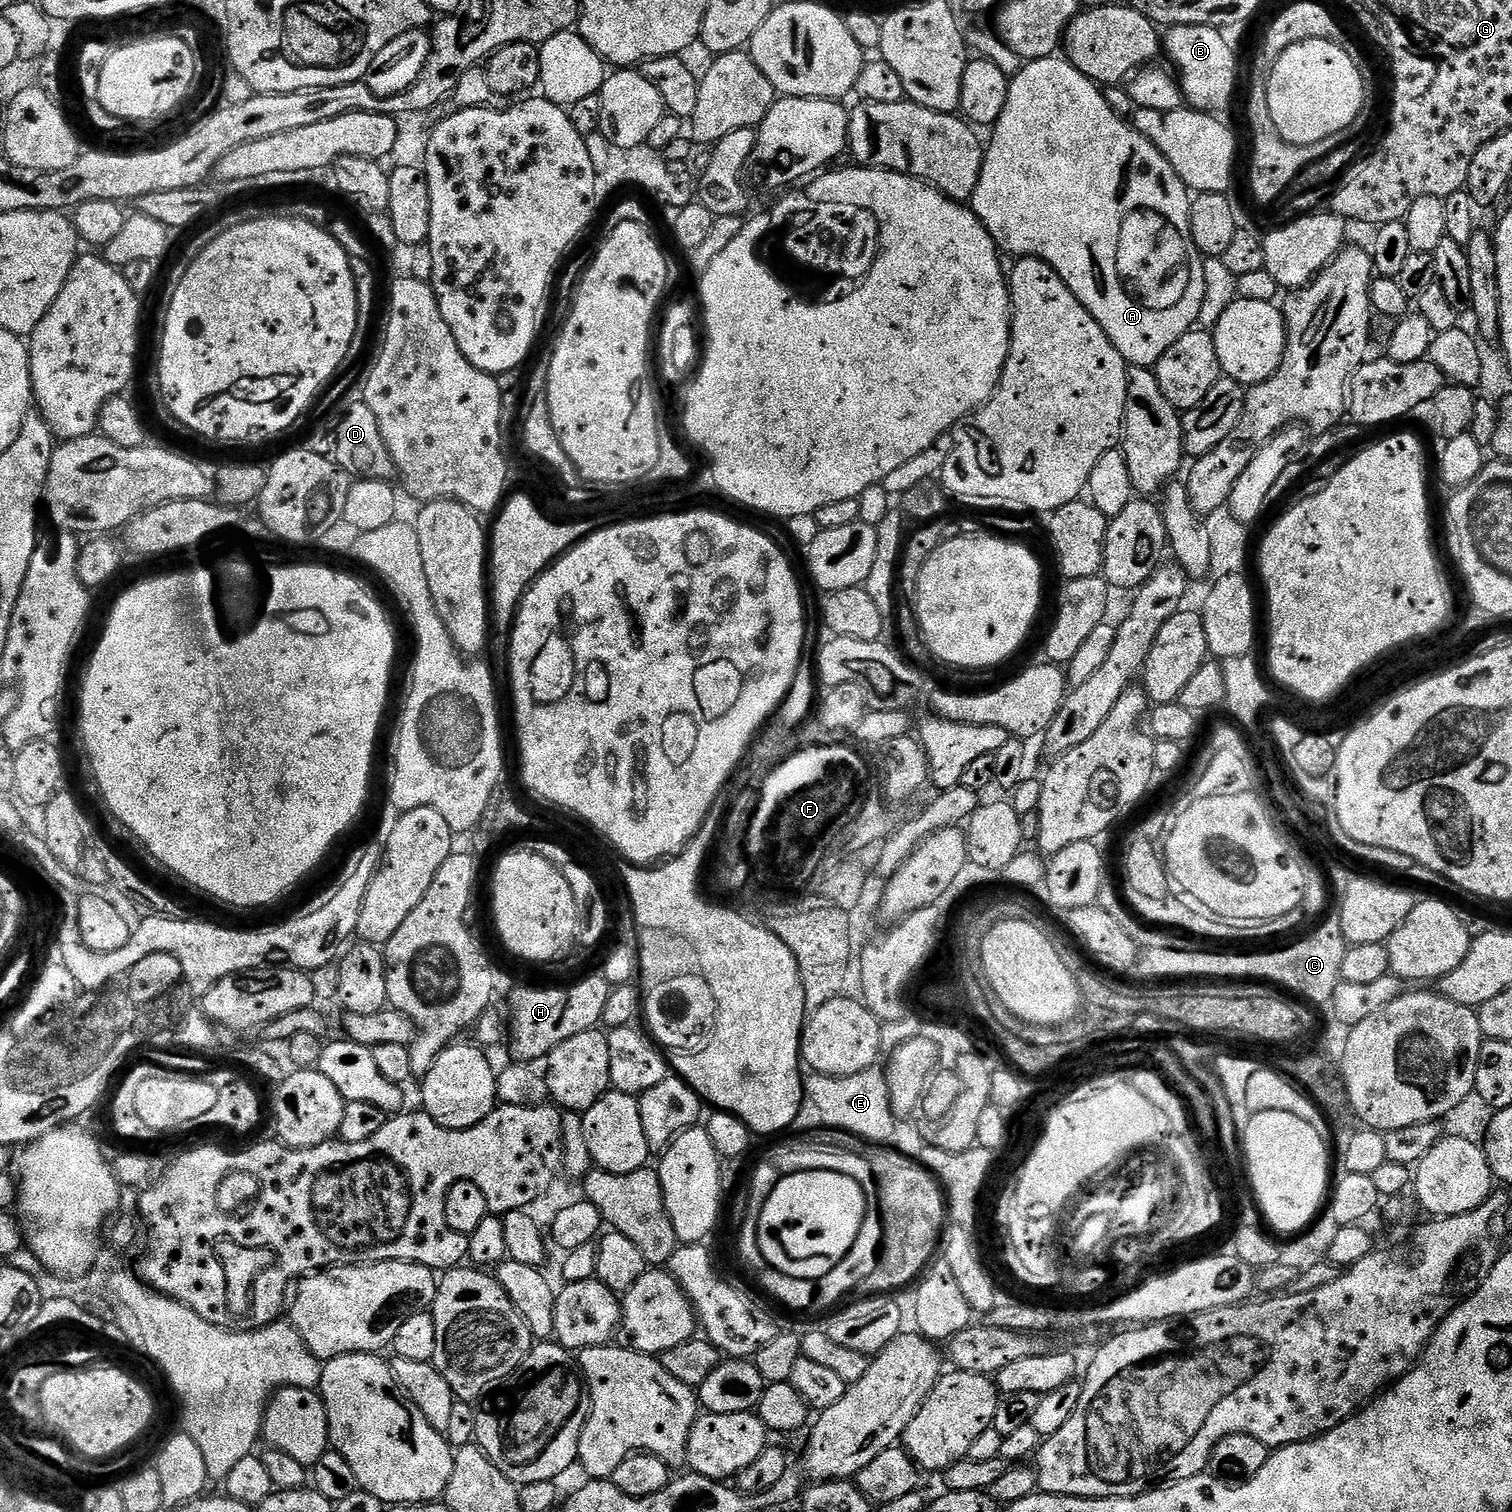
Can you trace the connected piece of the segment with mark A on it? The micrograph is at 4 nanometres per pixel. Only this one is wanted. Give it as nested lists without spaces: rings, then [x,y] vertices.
[[[1060,54],[1027,61],[1009,79],[1006,106],[1002,106],[1002,114],[996,119],[991,132],[992,137],[986,140],[982,174],[978,178],[970,207],[982,226],[986,226],[990,238],[994,238],[996,247],[1001,253],[1011,253],[1017,258],[1036,256],[1039,260],[1046,261],[1060,275],[1062,282],[1070,286],[1074,298],[1078,298],[1078,302],[1082,302],[1086,310],[1090,310],[1094,322],[1098,322],[1098,326],[1106,330],[1106,338],[1114,342],[1124,361],[1129,366],[1152,368],[1162,358],[1162,354],[1166,354],[1166,350],[1170,350],[1170,346],[1174,346],[1174,342],[1182,338],[1182,334],[1197,327],[1202,310],[1202,294],[1206,294],[1206,278],[1202,278],[1205,257],[1200,255],[1198,246],[1194,246],[1194,238],[1190,234],[1190,189],[1184,185],[1182,178],[1178,178],[1174,166],[1167,158],[1131,122],[1110,106],[1105,89],[1086,78],[1082,70],[1078,70]]]

